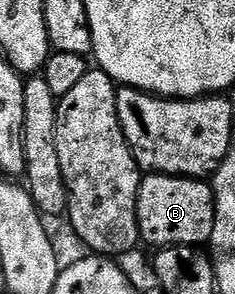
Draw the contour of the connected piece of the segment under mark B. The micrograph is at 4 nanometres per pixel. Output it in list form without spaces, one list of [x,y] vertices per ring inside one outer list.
[[[168,172],[146,175],[141,181],[141,189],[137,195],[137,209],[142,237],[157,244],[156,246],[170,244],[201,246],[213,239],[217,207],[213,197],[213,185],[204,179],[170,176]]]

